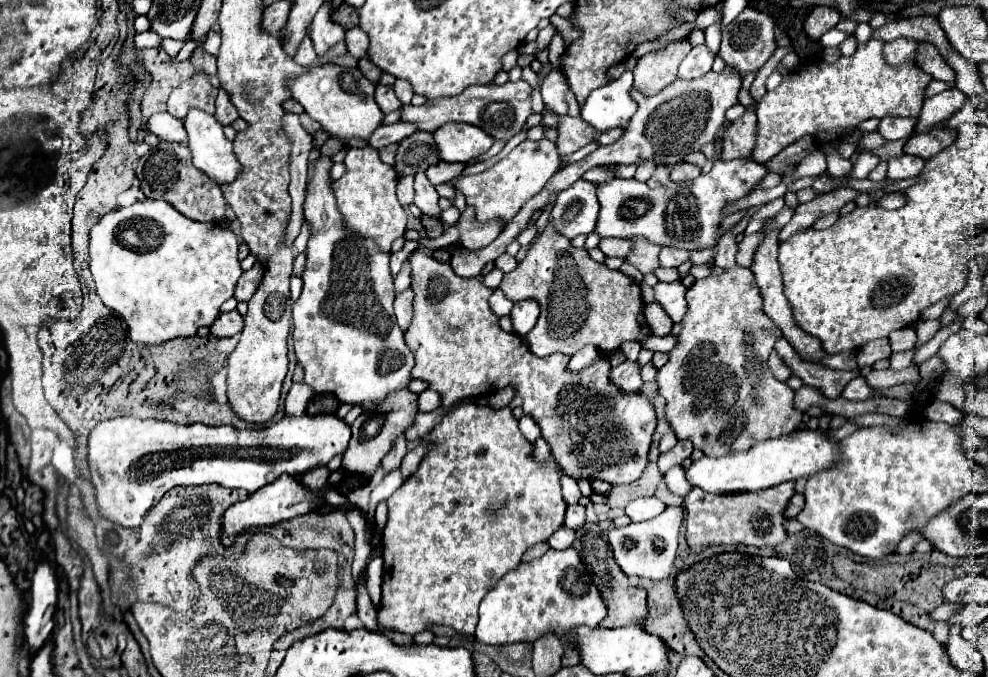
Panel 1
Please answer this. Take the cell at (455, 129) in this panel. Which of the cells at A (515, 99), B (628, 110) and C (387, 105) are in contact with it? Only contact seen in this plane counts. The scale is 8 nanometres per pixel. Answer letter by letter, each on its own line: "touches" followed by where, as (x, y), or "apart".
A: touches (466, 123)
B: apart
C: apart

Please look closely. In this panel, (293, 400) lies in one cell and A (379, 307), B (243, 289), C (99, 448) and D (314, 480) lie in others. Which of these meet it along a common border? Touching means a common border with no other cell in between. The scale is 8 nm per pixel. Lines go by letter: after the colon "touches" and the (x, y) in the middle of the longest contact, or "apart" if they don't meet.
A: touches (310, 386)
B: apart
C: touches (294, 415)
D: apart

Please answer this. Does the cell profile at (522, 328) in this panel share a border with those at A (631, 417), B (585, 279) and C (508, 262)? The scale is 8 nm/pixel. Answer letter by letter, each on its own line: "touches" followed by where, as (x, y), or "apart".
A: touches (518, 335)
B: touches (537, 316)
C: apart

